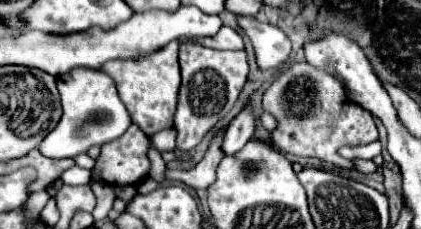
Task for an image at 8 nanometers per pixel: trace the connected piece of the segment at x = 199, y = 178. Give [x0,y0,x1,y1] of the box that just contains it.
[166,129,224,189]

